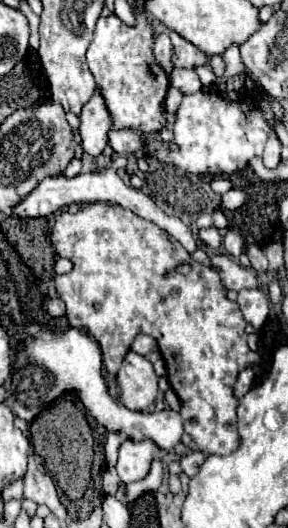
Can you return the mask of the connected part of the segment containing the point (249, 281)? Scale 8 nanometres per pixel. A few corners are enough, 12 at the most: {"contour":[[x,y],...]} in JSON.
{"contour":[[212,255],[226,289],[258,287],[252,269],[228,255]]}

